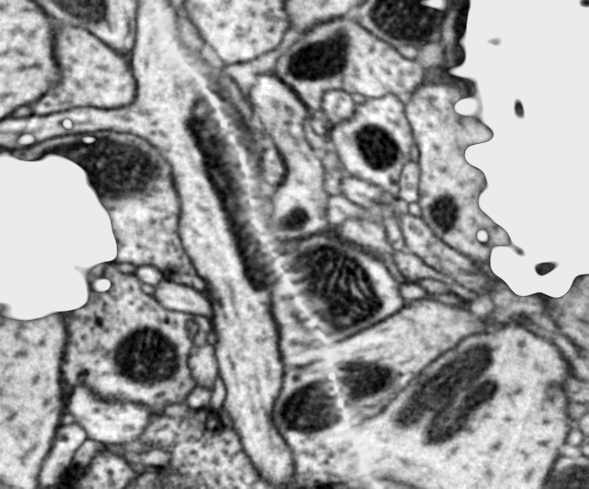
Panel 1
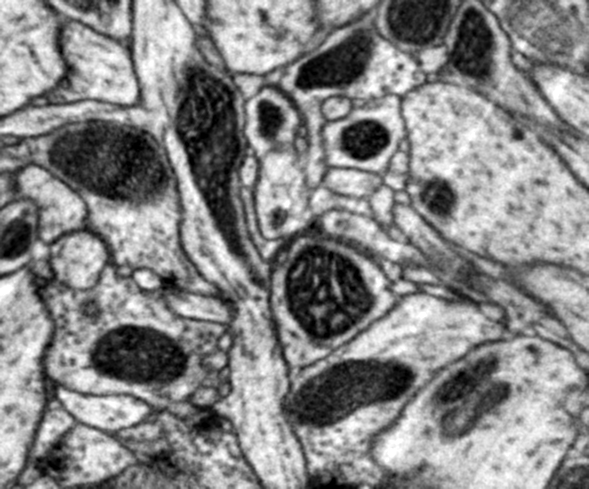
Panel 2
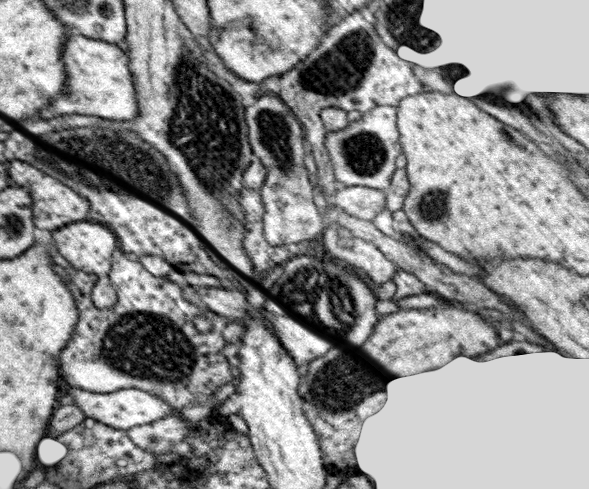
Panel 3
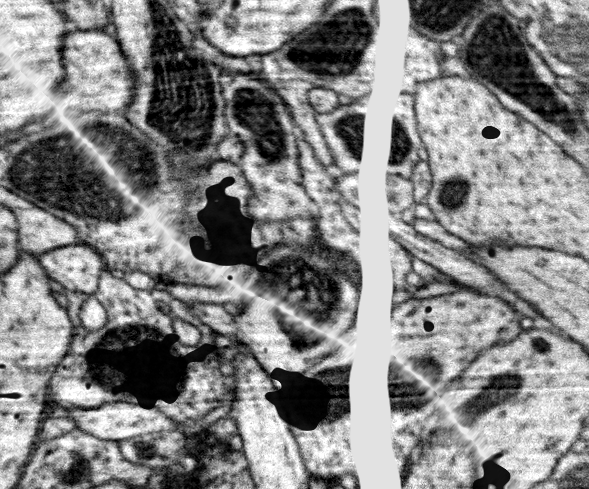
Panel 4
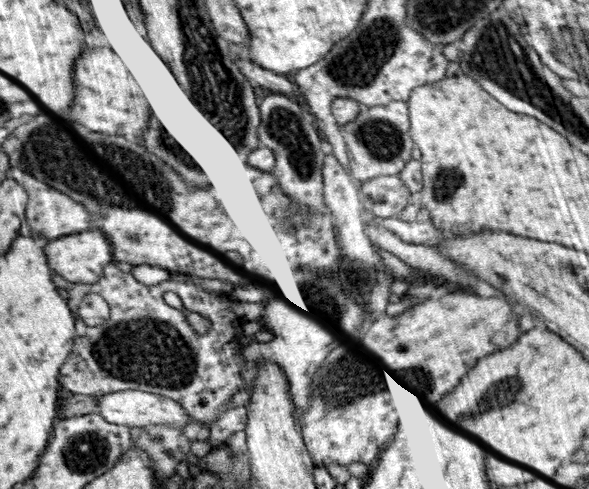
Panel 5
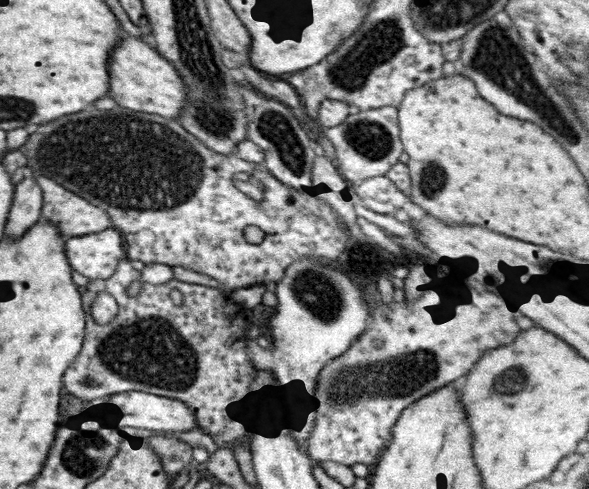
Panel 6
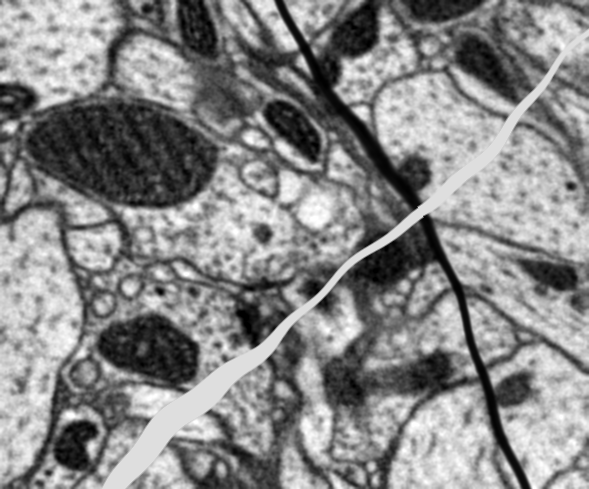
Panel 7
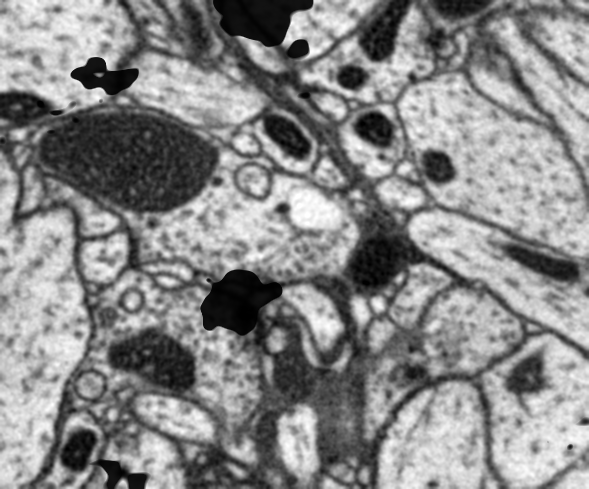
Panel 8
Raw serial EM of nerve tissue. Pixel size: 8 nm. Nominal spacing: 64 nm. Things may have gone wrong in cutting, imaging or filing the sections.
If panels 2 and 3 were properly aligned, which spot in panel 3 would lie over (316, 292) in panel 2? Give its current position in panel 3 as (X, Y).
(307, 307)

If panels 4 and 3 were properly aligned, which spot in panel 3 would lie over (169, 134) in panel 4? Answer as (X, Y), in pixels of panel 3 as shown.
(191, 153)

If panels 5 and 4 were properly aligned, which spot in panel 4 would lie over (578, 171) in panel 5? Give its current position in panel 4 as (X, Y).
(577, 180)

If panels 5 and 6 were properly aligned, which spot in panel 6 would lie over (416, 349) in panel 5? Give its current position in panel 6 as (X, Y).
(423, 333)

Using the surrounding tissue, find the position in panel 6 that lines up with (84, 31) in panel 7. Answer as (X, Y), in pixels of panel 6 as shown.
(92, 42)

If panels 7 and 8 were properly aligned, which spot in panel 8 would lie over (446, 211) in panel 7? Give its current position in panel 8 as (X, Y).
(460, 205)

